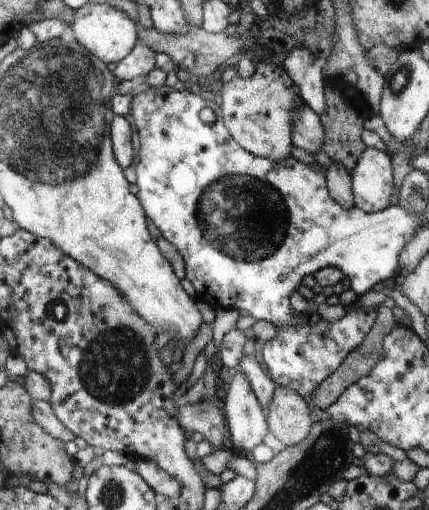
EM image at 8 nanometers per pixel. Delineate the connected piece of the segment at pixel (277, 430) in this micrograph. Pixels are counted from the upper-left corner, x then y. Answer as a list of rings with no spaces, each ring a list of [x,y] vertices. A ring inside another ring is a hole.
[[[276,386],[273,399],[266,408],[269,410],[270,432],[282,444],[297,445],[312,432],[312,411],[306,398],[294,389]]]

